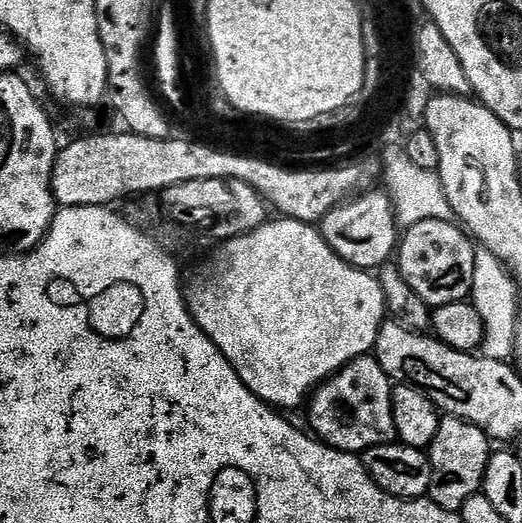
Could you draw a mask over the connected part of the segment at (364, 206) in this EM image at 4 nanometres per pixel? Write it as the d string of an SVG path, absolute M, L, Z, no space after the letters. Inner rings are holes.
M371 189L340 204L325 215L319 231L333 251L362 270L375 270L389 262L400 242L400 227L389 194Z

